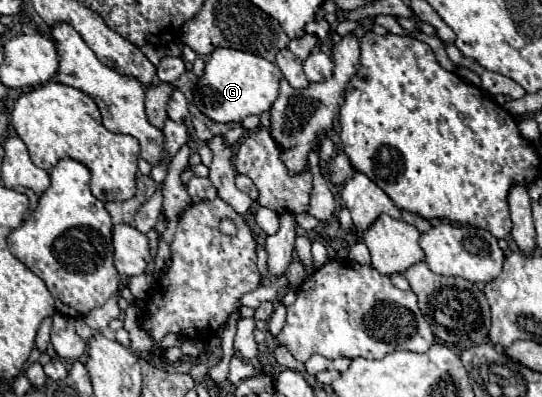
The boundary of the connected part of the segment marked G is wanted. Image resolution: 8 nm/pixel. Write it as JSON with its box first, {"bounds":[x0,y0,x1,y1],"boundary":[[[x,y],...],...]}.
{"bounds":[194,49,282,123],"boundary":[[[216,49],[206,59],[204,77],[198,79],[194,89],[196,107],[218,123],[240,123],[248,115],[260,115],[272,107],[278,97],[282,73],[264,57],[238,51],[238,49]]]}

